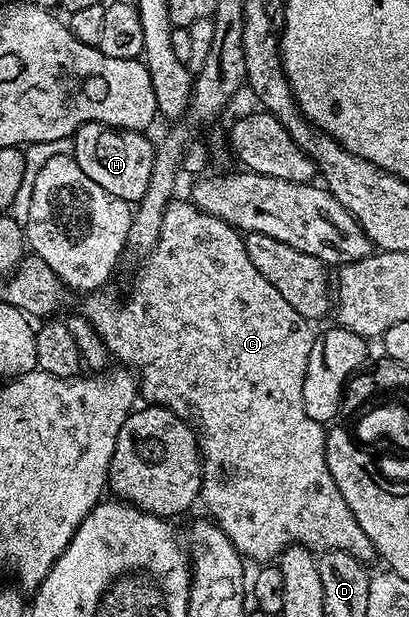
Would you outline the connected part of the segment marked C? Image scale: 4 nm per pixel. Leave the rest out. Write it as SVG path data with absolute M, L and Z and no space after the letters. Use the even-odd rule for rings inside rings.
M173 199L164 212L160 236L147 253L148 261L141 266L140 273L137 274L132 293L125 300L111 296L108 290L97 290L85 295L83 316L91 322L94 330L98 330L102 342L113 357L138 377L139 395L143 399L145 396L148 399L145 401L149 405L169 408L176 415L191 417L194 421L194 428L200 441L200 459L204 461L200 500L208 507L207 515L230 538L230 542L239 550L241 557L249 561L252 559L260 560L256 562L272 562L293 544L301 544L304 548L311 548L317 553L344 551L359 560L371 561L374 549L370 538L366 538L362 526L358 526L358 518L354 518L354 510L346 506L342 490L338 490L338 486L334 486L334 478L330 478L324 445L325 425L314 422L314 418L306 414L306 406L302 406L302 382L306 378L306 362L310 362L310 350L314 339L313 325L306 318L302 318L302 314L298 314L298 310L294 310L294 306L290 306L290 302L286 302L286 298L282 298L282 294L278 294L278 290L274 290L274 286L270 286L270 282L266 282L262 274L258 274L254 262L250 262L250 254L246 254L244 249L244 236L237 229L222 222L222 218L214 218L187 199L184 200Z

